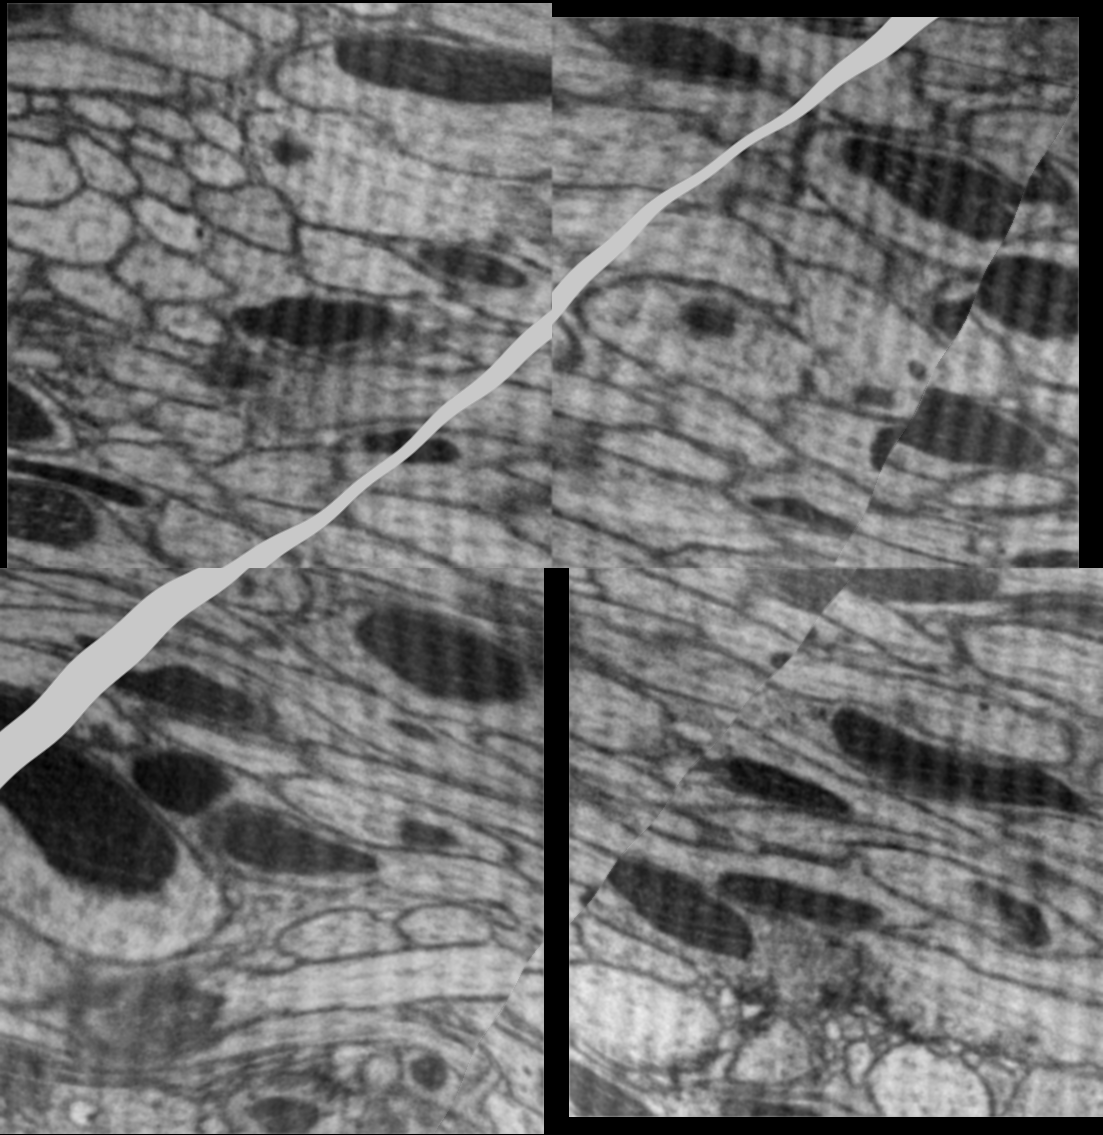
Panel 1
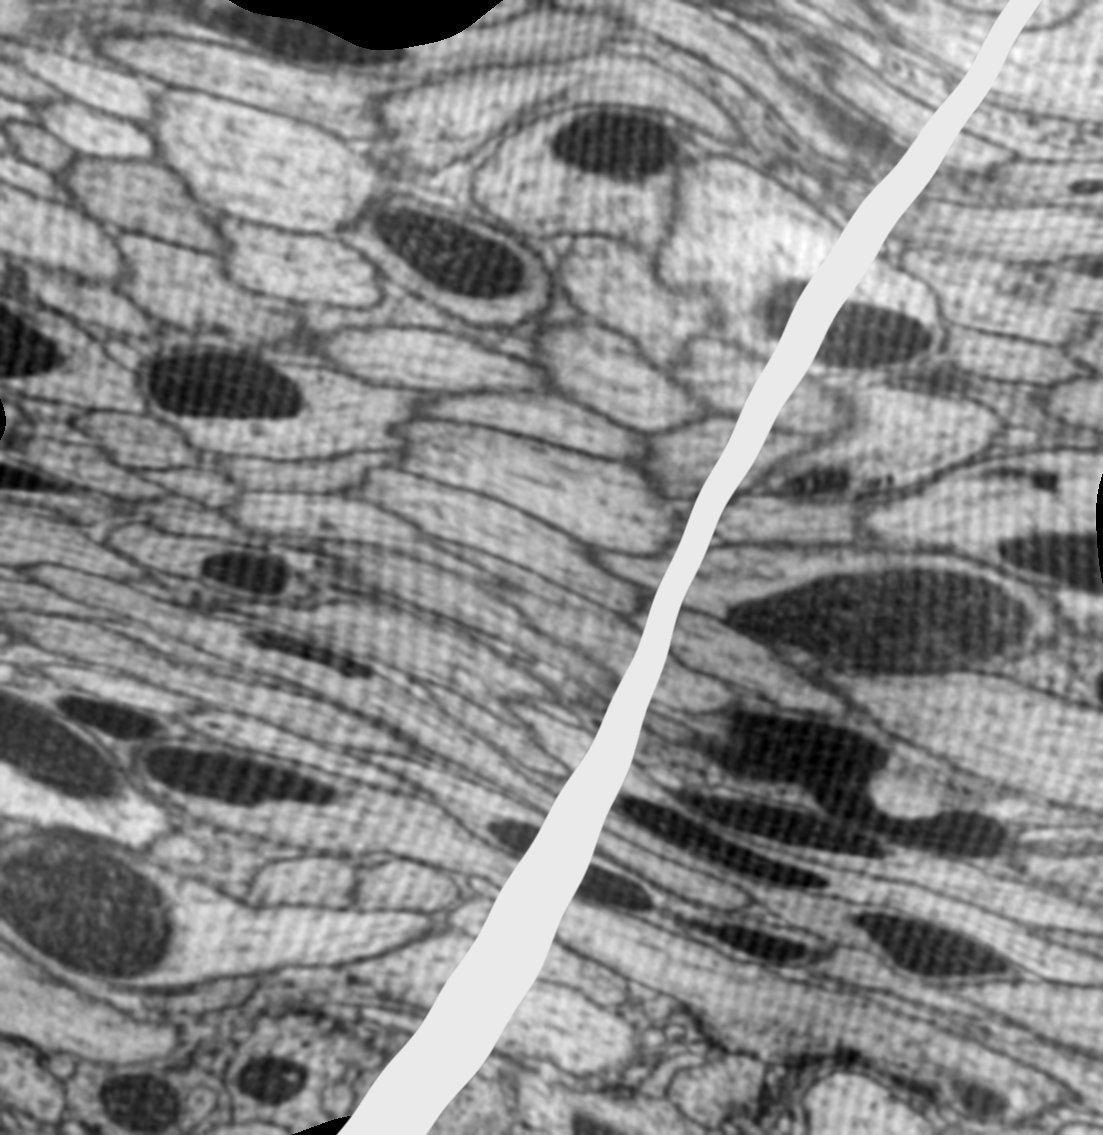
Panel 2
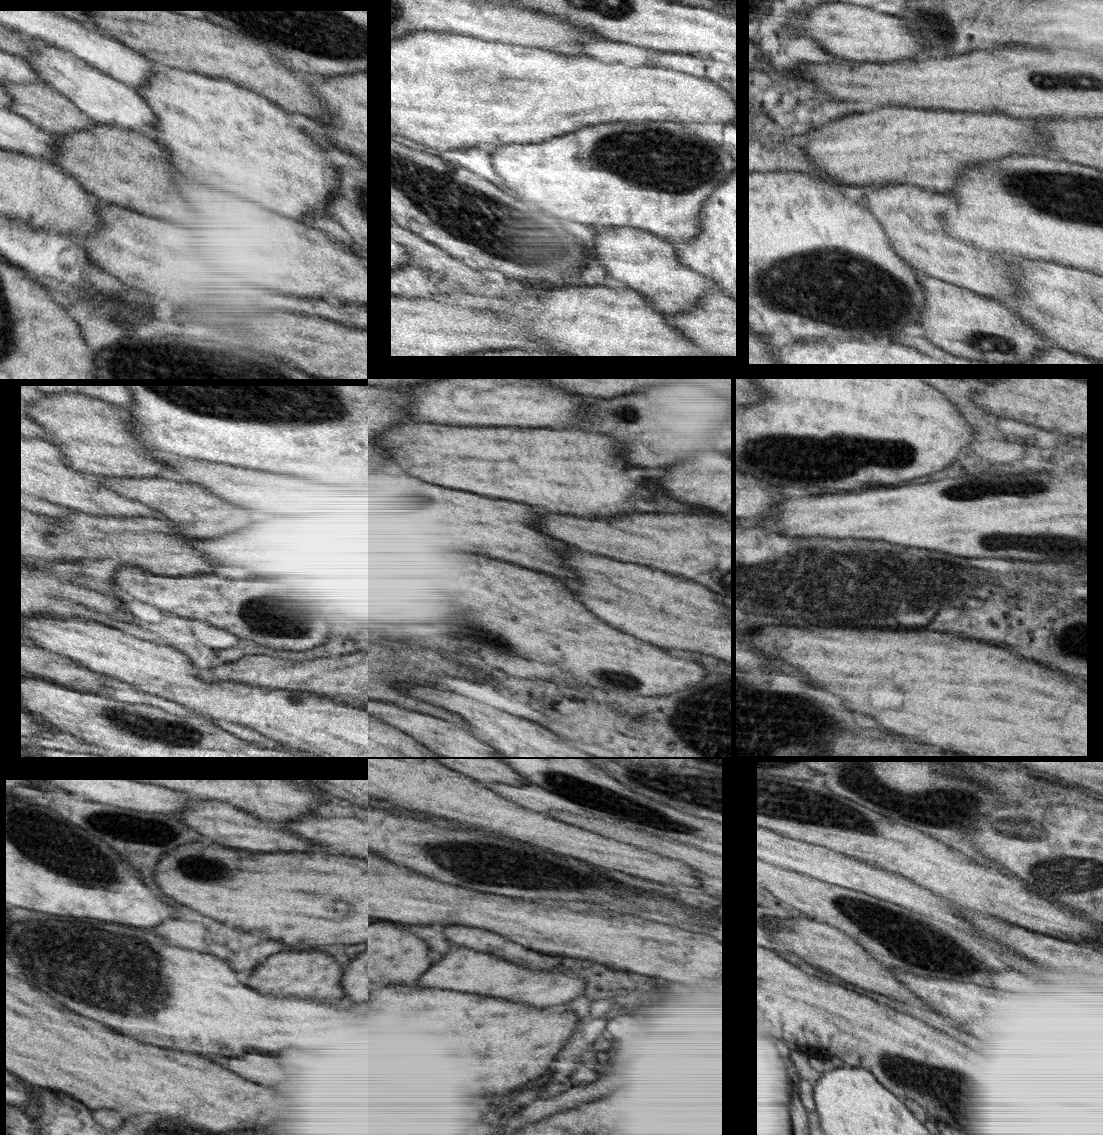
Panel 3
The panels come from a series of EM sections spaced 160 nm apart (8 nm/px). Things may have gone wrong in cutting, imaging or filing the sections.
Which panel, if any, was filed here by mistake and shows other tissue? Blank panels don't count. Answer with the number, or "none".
none

